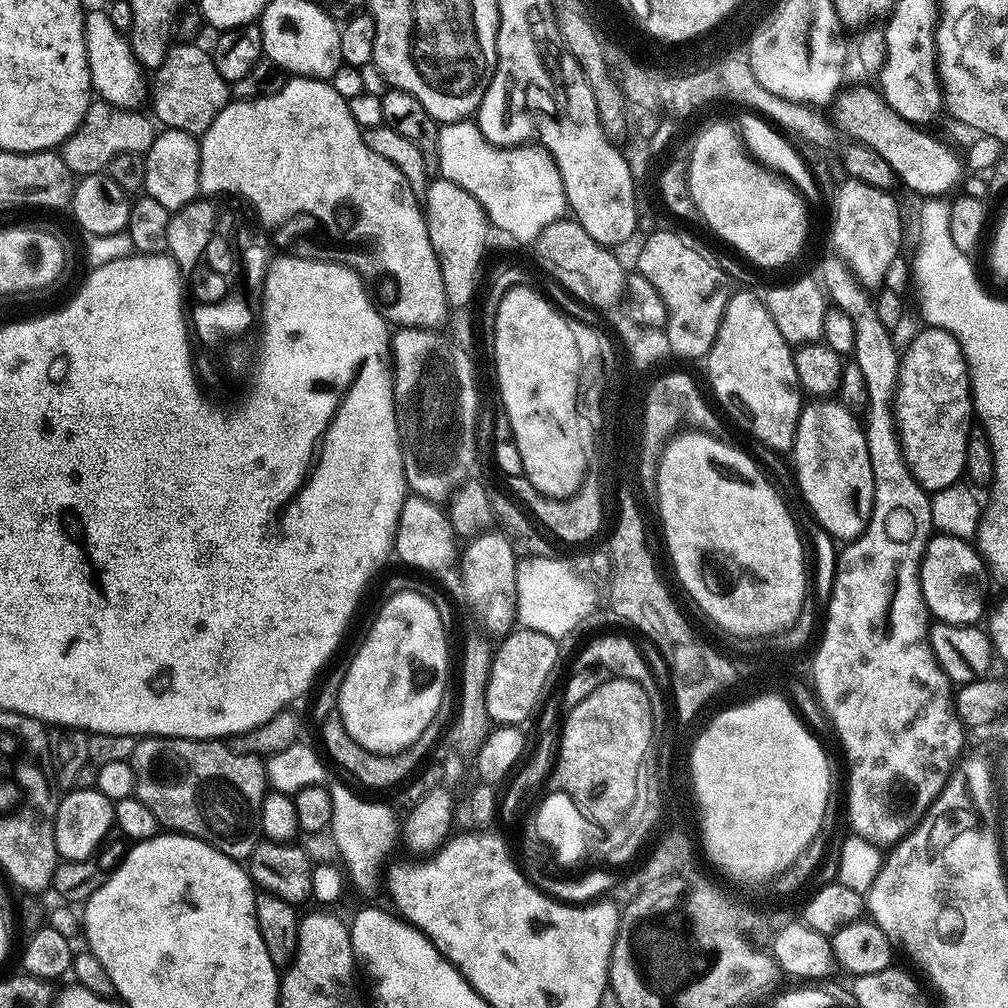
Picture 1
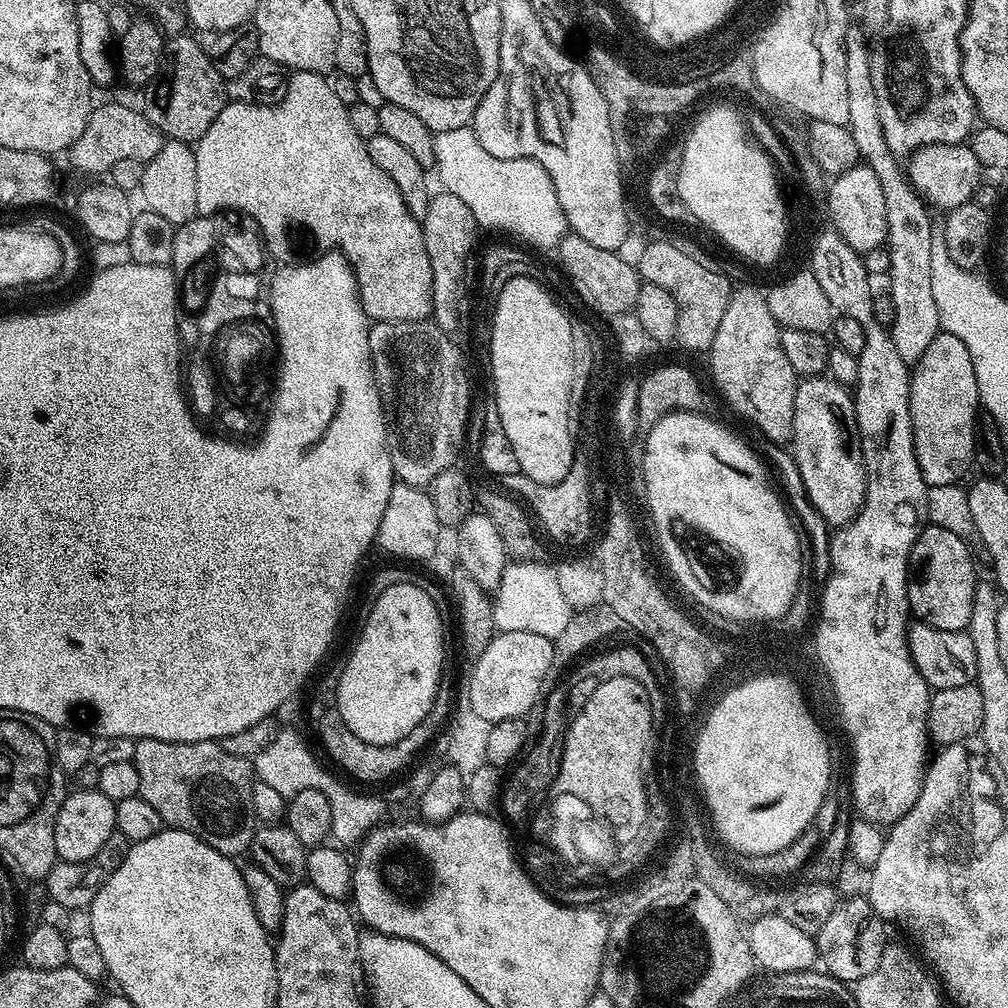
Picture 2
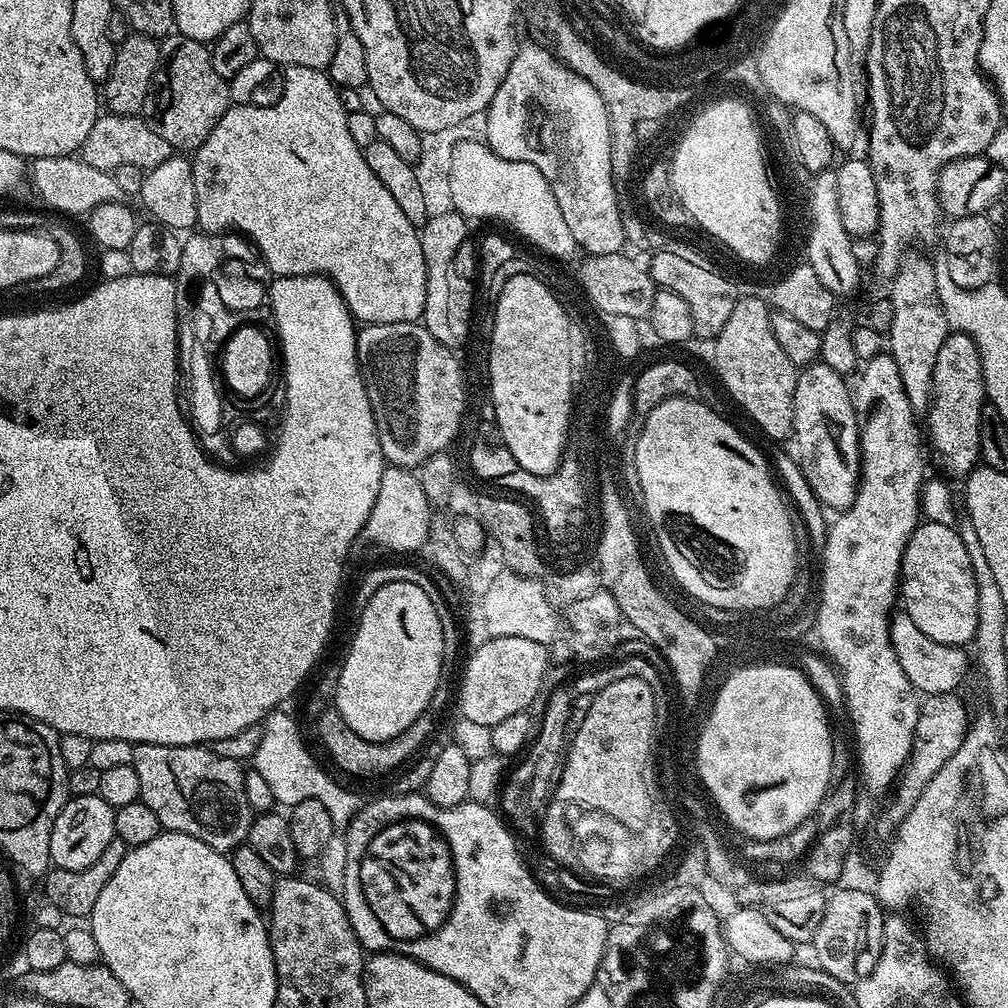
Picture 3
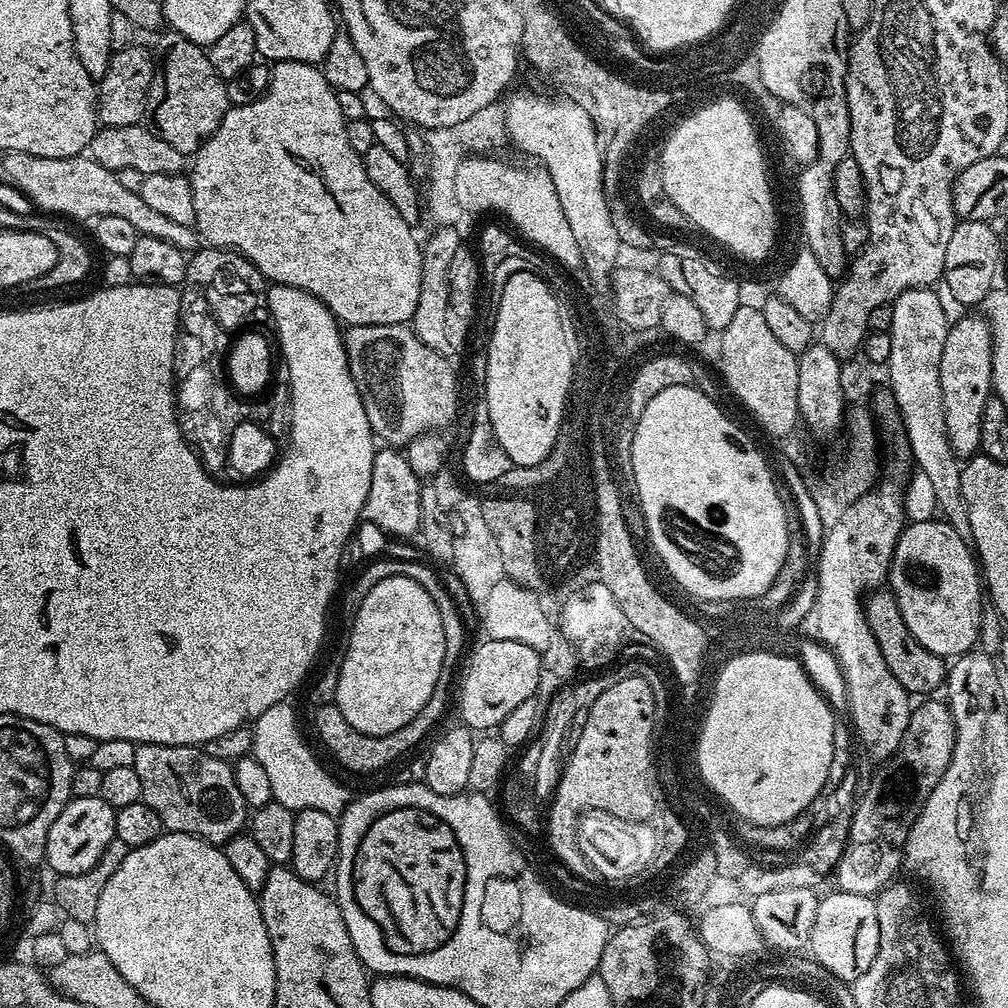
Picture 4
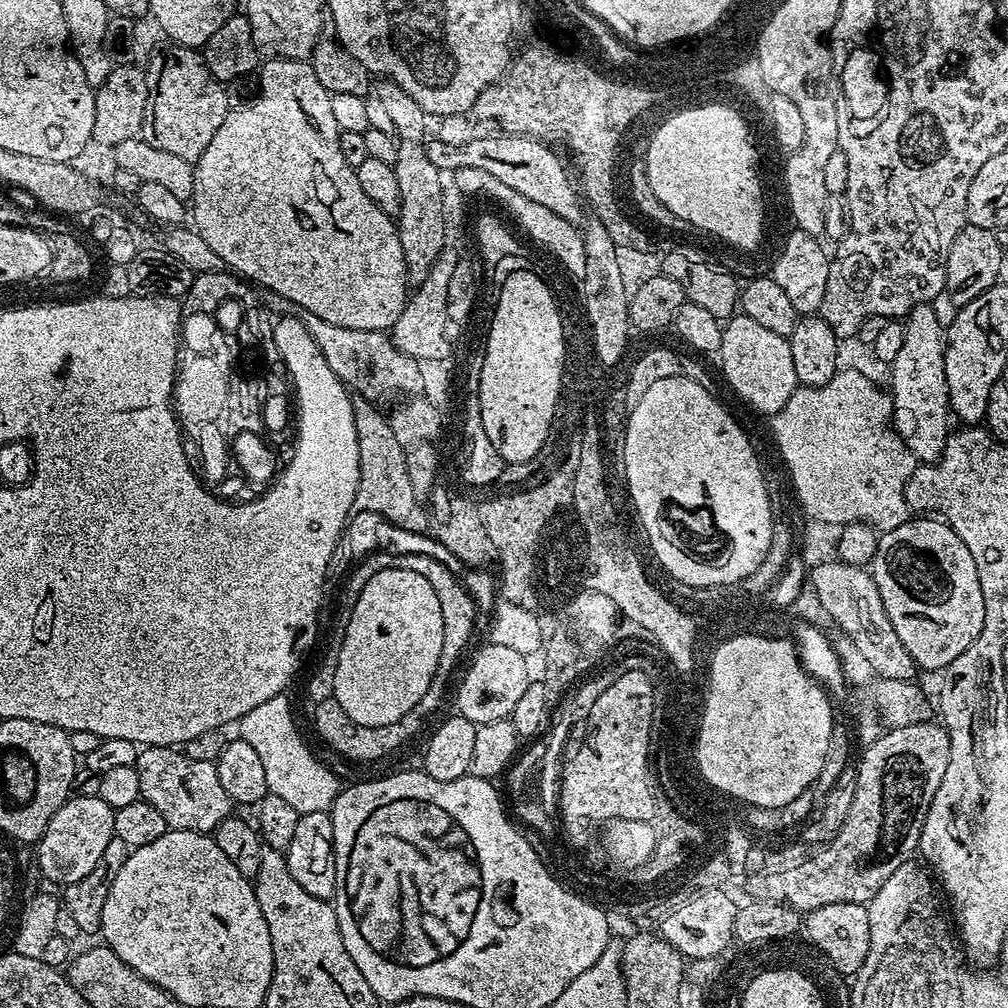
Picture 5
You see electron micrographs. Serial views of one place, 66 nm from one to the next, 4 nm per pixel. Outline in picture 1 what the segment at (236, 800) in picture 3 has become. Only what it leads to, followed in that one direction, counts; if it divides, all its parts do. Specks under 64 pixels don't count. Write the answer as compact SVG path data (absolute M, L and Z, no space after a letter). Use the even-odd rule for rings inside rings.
M146 736L137 739L130 763L134 770L134 782L136 783L134 794L142 802L146 802L146 806L150 806L150 811L154 814L154 818L158 818L161 829L167 830L172 834L198 838L202 842L214 846L219 852L226 854L231 860L241 862L247 861L248 855L254 850L254 846L260 843L262 839L260 830L260 807L270 788L266 764L261 757L251 756L250 754L234 754L234 750L230 750L227 743L220 738L214 740L191 740L190 738L178 738L177 736Z

